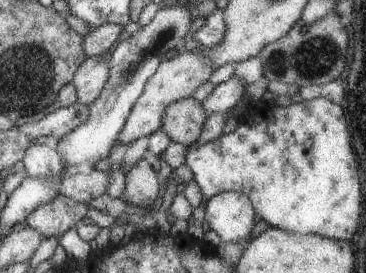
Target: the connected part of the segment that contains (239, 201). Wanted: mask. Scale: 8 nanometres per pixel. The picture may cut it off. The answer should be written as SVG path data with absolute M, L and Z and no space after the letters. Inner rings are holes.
M224 191L209 199L204 219L210 229L217 232L220 240L239 243L244 247L251 240L251 228L255 226L253 207L248 195Z

